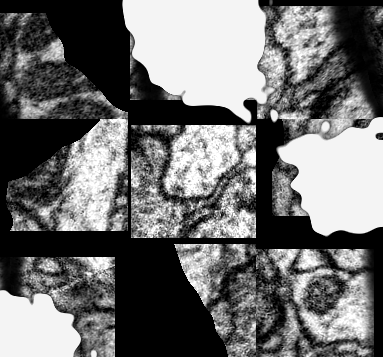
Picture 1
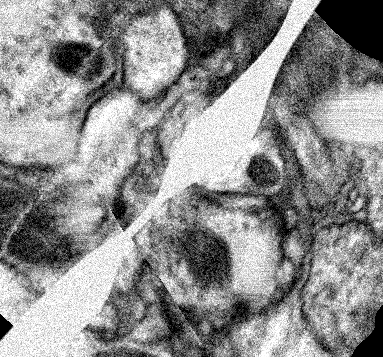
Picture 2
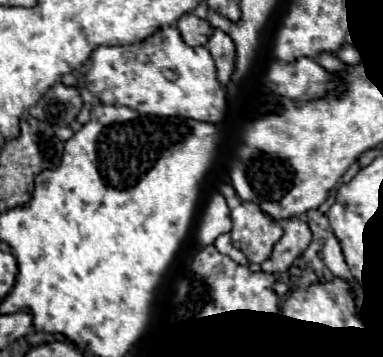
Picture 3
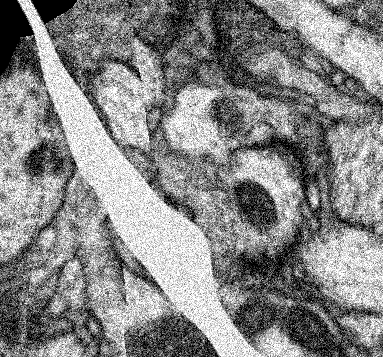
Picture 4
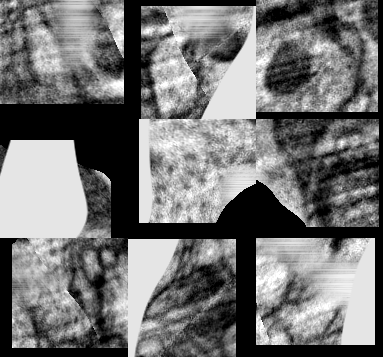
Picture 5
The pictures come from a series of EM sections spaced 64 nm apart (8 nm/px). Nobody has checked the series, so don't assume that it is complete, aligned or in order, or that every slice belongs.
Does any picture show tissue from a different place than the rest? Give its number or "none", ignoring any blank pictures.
3

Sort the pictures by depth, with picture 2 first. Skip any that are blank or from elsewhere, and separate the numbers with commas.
2, 5, 4, 1

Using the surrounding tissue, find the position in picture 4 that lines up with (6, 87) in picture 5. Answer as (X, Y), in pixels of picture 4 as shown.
(284, 15)

